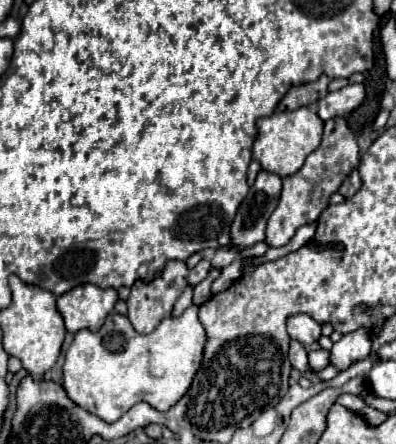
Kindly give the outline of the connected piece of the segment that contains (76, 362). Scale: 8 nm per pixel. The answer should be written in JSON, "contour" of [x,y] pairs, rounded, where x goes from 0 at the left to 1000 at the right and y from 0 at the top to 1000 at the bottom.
{"contour":[[[482,685],[452,716],[422,712],[381,752],[361,757],[331,739],[321,712],[295,703],[275,707],[245,748],[199,743],[159,820],[169,892],[265,950],[301,946],[346,905],[371,905],[407,928],[427,923],[472,883],[508,824],[518,739],[503,725],[497,698]]]}

